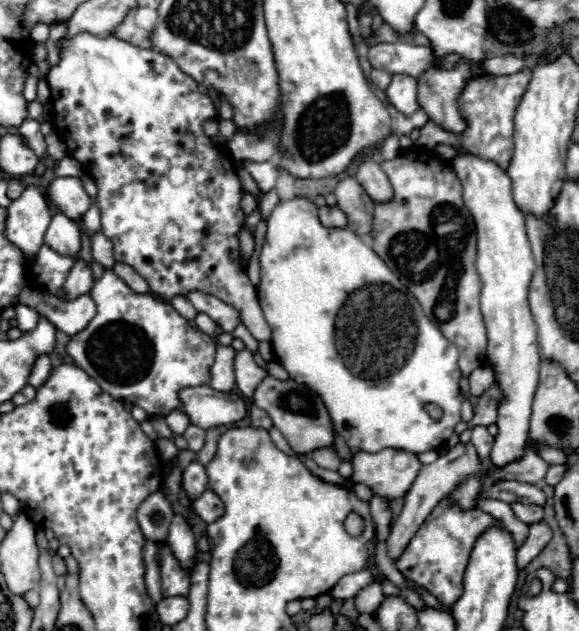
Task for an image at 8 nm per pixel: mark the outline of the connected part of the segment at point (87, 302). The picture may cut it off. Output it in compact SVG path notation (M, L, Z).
M24 288L18 298L20 304L25 304L38 310L40 316L50 320L58 330L74 336L88 326L88 320L96 316L96 304L90 294L82 294L76 300L64 302L48 292Z

